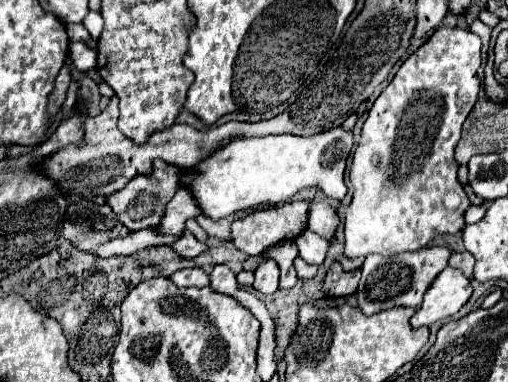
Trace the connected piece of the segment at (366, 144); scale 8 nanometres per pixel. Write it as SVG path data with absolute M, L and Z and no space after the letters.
M437 28L433 36L419 46L397 70L395 78L373 102L369 116L361 130L361 142L353 156L349 180L353 186L353 200L345 212L345 256L349 260L367 258L369 254L395 256L407 250L419 250L429 240L455 234L465 226L465 210L469 198L461 194L461 204L455 210L445 208L443 196L449 190L463 192L457 180L457 162L453 158L455 146L461 138L461 126L477 102L481 80L477 68L481 66L481 40L461 28Z

